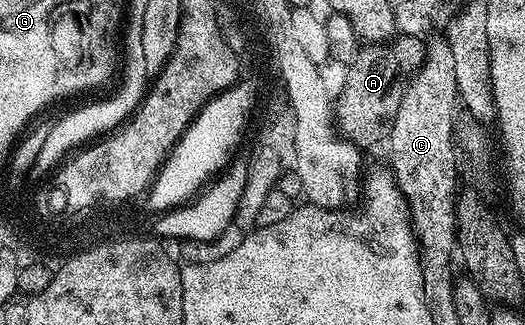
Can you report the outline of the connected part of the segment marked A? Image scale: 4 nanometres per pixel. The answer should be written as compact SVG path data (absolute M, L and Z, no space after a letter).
M414 34L396 35L389 43L364 45L354 60L348 63L341 96L335 100L333 118L338 133L360 148L386 141L401 104L404 81L419 69L425 54L424 41Z

